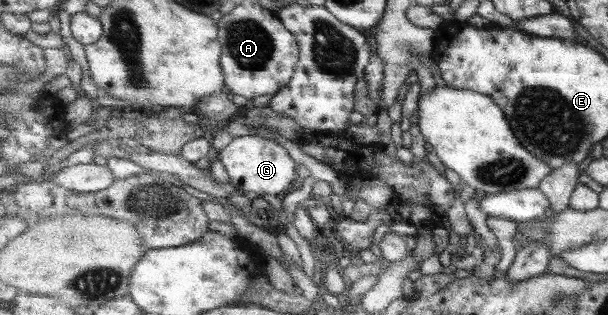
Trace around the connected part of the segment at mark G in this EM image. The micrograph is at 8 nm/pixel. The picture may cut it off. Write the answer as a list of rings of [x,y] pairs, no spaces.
[[[258,133],[235,138],[230,145],[219,154],[218,159],[224,164],[230,181],[237,188],[248,192],[256,192],[260,197],[275,194],[283,197],[294,189],[295,180],[299,179],[298,165],[291,157],[291,152],[277,140],[271,140]]]

